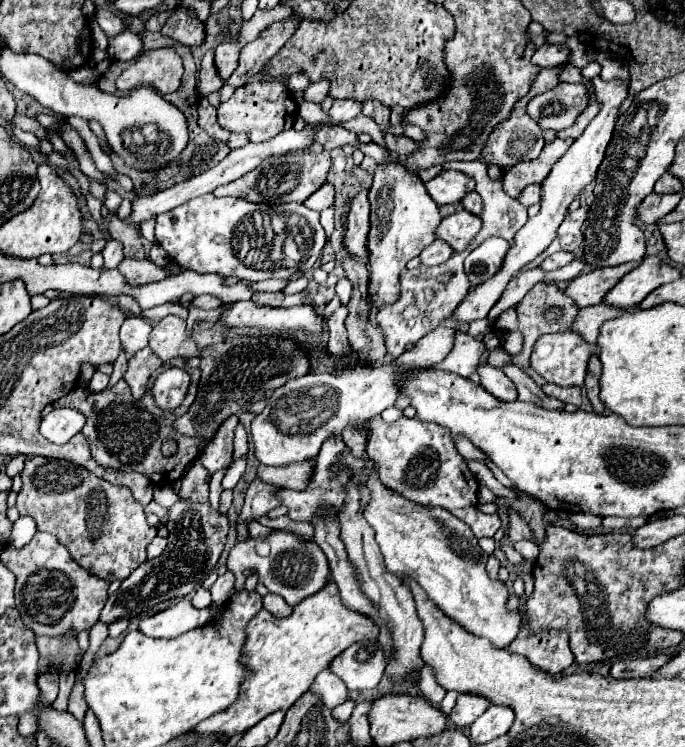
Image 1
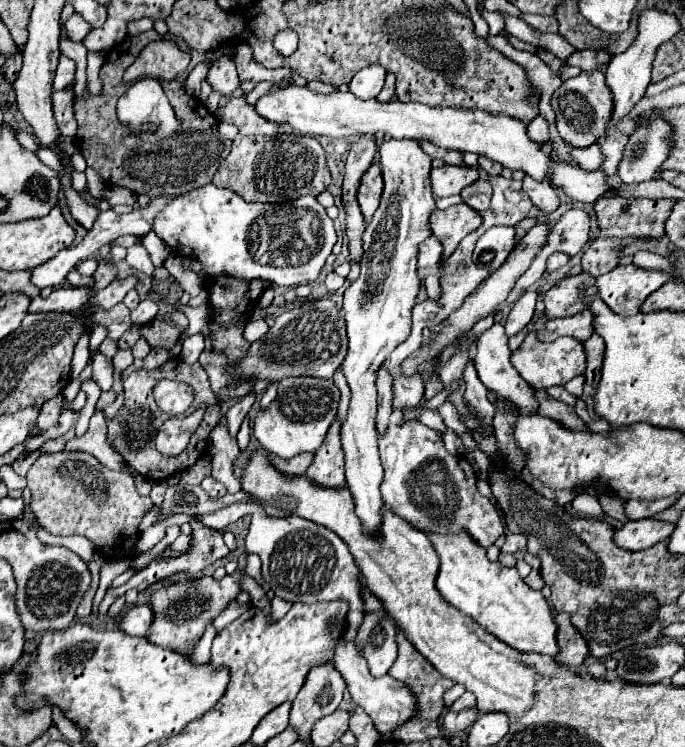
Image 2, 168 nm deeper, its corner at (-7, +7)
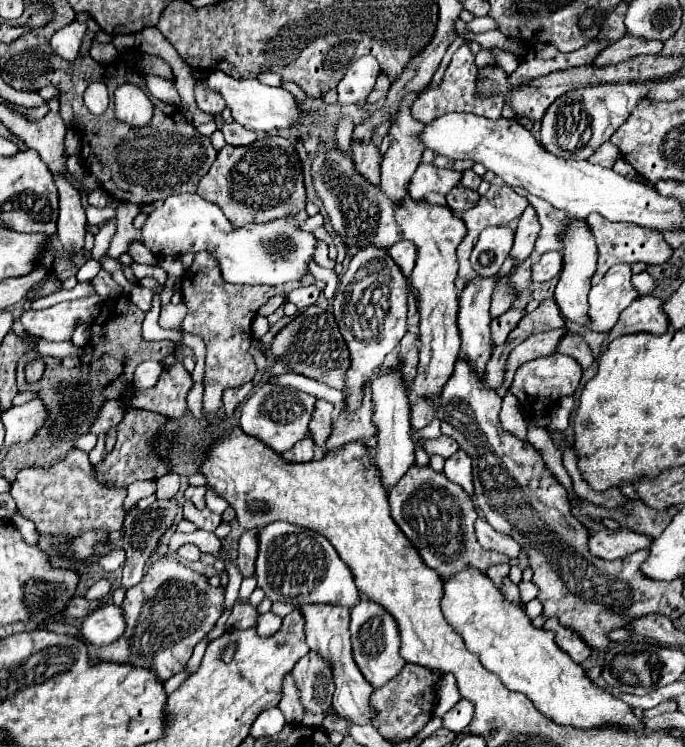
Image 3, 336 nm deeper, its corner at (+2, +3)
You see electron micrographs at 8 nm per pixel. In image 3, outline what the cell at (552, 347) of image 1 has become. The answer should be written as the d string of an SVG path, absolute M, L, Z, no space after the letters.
M554 353L554 355L548 355L548 357L538 357L538 359L522 363L518 367L516 375L514 375L510 389L518 397L524 413L534 415L540 409L556 403L560 397L572 395L576 391L578 383L580 383L580 377L582 377L582 369L572 357L568 357L564 353Z

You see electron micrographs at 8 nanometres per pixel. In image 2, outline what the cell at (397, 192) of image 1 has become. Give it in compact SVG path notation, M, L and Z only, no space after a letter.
M389 139L379 147L379 163L383 169L385 189L381 195L381 205L367 223L363 231L363 259L361 259L361 275L353 281L343 295L343 317L347 321L347 337L349 337L349 353L341 365L343 375L347 377L351 389L351 403L349 415L341 425L341 447L345 451L345 475L349 489L355 499L355 513L361 519L367 533L375 533L381 523L381 493L379 485L383 481L383 467L379 461L377 451L377 429L375 429L375 415L377 415L377 371L385 363L387 355L401 345L411 333L411 309L415 305L415 297L419 291L419 277L417 277L417 245L431 235L429 231L429 215L435 209L435 199L431 193L429 171L431 171L431 157L421 149L419 141L411 139Z

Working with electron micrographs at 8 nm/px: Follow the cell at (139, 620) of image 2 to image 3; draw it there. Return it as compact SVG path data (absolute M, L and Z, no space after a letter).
M102 605L94 613L90 613L82 623L84 639L92 645L110 645L118 641L126 629L126 617L122 607Z

